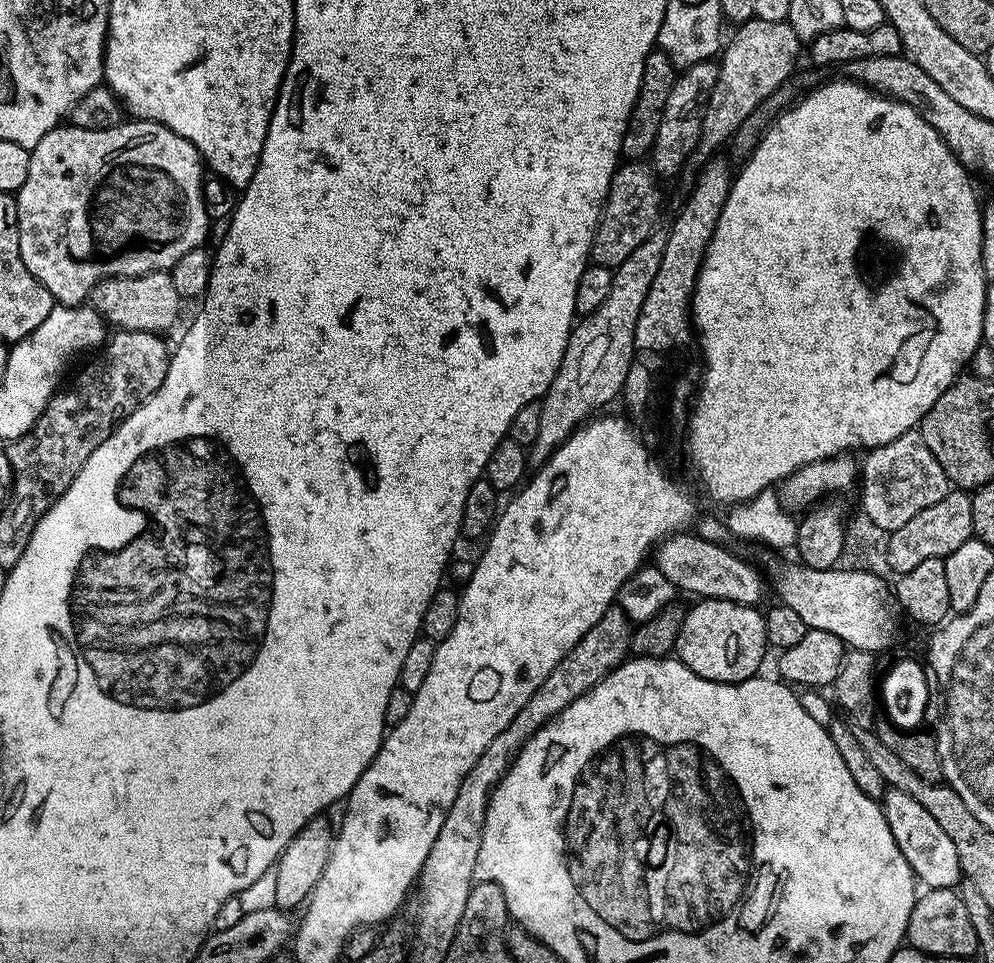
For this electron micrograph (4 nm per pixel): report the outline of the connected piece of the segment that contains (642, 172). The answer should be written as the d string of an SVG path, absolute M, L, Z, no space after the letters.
M624 162L617 167L592 239L591 263L614 270L619 264L626 262L626 258L630 258L630 254L634 254L634 250L638 250L638 246L646 242L646 238L657 231L659 224L656 223L660 220L659 183L661 181L651 163Z

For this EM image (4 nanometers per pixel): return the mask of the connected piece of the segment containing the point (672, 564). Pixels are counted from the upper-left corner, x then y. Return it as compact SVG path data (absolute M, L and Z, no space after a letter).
M694 532L676 533L657 545L654 552L654 566L660 569L662 574L681 593L688 592L690 594L696 594L696 597L703 599L726 600L732 601L735 604L746 604L749 606L757 605L760 602L758 600L761 598L764 588L762 584L762 582L764 583L764 578L761 571L758 568L757 571L744 559L732 554L726 548L728 547L721 543L702 539L702 537Z

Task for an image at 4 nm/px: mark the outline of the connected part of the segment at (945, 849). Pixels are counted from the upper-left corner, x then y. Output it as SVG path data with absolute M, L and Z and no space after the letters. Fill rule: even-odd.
M888 788L882 797L884 817L890 826L890 834L894 834L894 842L898 842L898 850L902 850L902 858L910 862L910 870L917 881L925 889L955 889L961 883L962 873L958 860L958 849L950 837L942 831L942 826L925 810L910 794L902 794L902 790Z

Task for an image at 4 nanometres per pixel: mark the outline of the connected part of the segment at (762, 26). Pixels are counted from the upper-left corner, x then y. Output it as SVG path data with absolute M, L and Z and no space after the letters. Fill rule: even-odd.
M755 18L747 20L735 29L732 41L725 43L718 63L718 82L708 99L702 118L699 155L711 157L724 143L731 141L748 119L757 115L789 83L796 59L802 56L802 41L790 27L787 20L766 22ZM716 148L716 149L715 149Z

